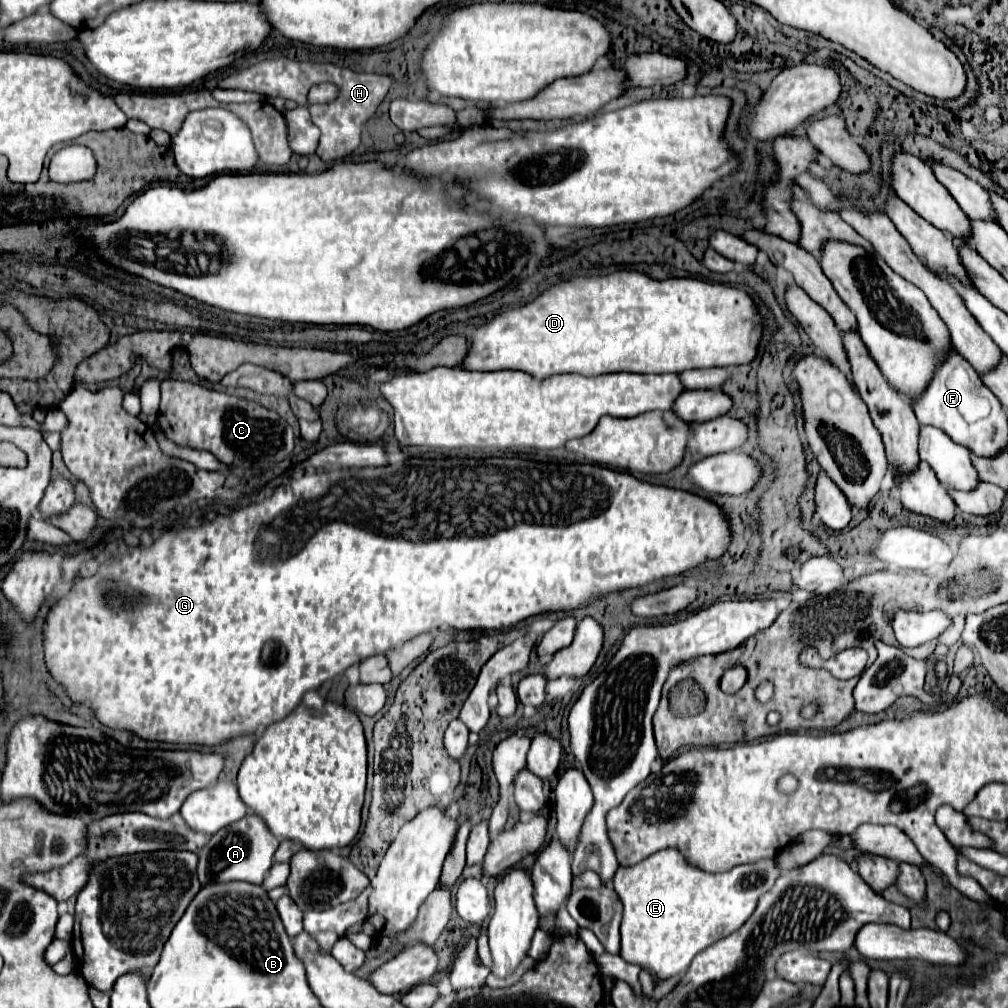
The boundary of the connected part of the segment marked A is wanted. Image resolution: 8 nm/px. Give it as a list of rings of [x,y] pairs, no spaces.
[[[247,815],[233,825],[227,825],[219,833],[215,833],[209,843],[199,853],[197,877],[201,885],[209,885],[211,881],[247,881],[261,885],[265,873],[273,865],[273,853],[279,847],[279,839],[271,837],[271,831],[263,821],[255,815]]]

